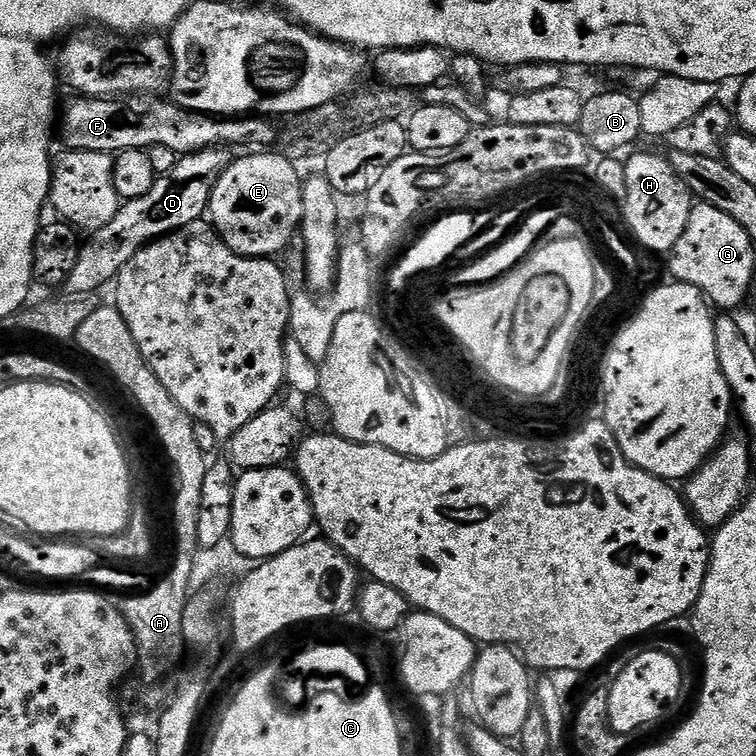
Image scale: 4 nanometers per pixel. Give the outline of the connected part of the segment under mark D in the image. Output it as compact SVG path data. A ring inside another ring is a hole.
M229 147L208 148L183 156L169 175L157 177L154 186L142 198L125 201L112 222L97 231L89 244L87 241L81 247L80 257L74 270L70 270L66 285L68 296L91 297L91 292L98 291L103 284L111 285L120 275L122 266L126 266L145 245L201 219L207 213L218 178L232 164L234 154L231 152Z

